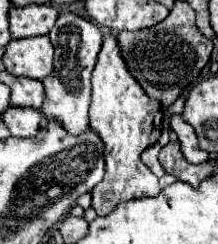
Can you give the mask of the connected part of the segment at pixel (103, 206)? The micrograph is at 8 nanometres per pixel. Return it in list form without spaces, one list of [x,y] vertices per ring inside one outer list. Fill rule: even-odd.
[[[107,33],[103,39],[103,47],[93,69],[93,99],[91,99],[91,129],[99,131],[99,137],[105,143],[105,171],[103,183],[99,183],[93,195],[93,209],[97,215],[109,215],[121,201],[135,197],[155,197],[159,195],[159,179],[139,161],[143,149],[151,147],[163,127],[163,107],[157,99],[149,99],[143,87],[135,81],[135,77],[127,71],[123,63],[123,55],[119,53],[119,43],[113,33]]]

